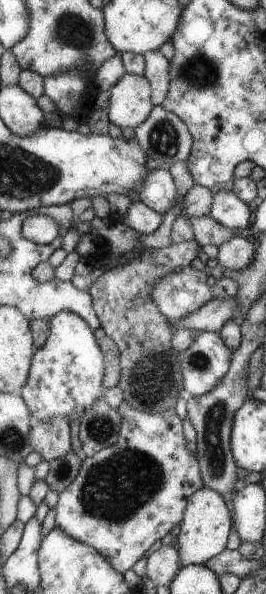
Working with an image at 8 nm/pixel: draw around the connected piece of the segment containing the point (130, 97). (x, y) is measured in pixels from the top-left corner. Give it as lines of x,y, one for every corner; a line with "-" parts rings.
123,74
110,88
106,108
109,122
120,129
137,128
153,107
150,94
149,82
143,74

